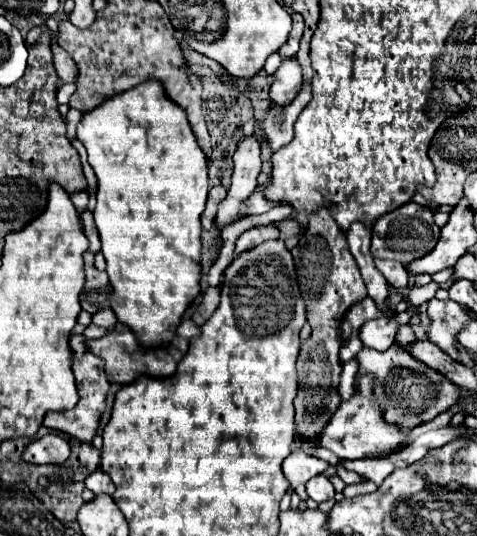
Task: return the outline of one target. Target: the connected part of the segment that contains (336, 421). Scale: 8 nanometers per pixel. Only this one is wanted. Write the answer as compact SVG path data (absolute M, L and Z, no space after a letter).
M363 377L361 381L363 383L359 383L355 395L337 407L337 413L333 413L329 425L325 425L325 429L321 431L321 447L333 451L339 459L363 459L381 453L391 453L409 437L409 433L401 433L389 423L385 425L381 409L373 399L371 379Z

